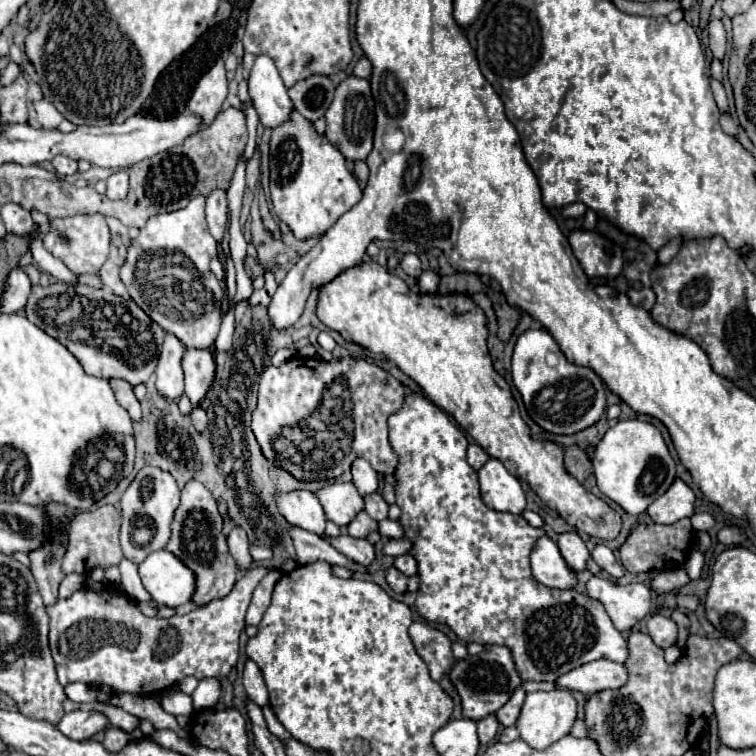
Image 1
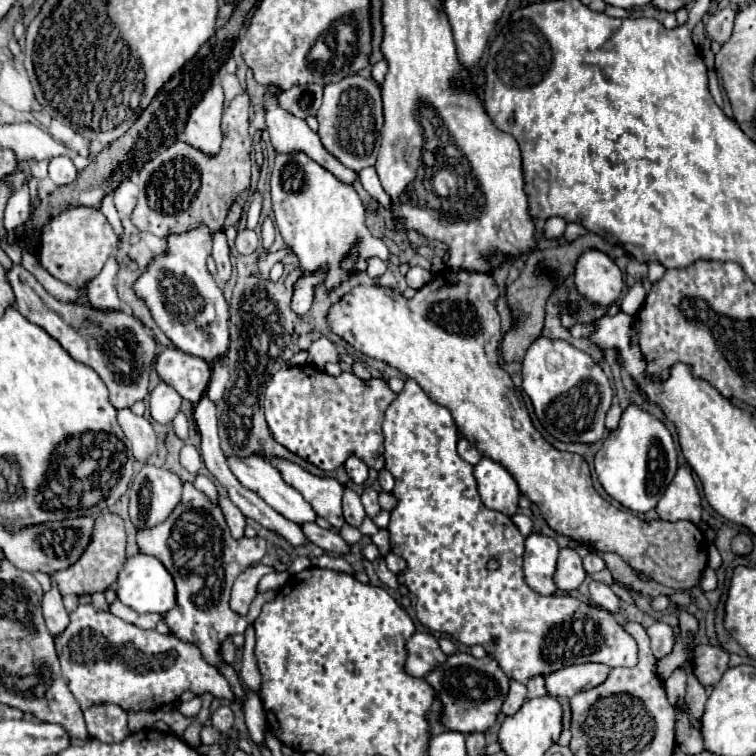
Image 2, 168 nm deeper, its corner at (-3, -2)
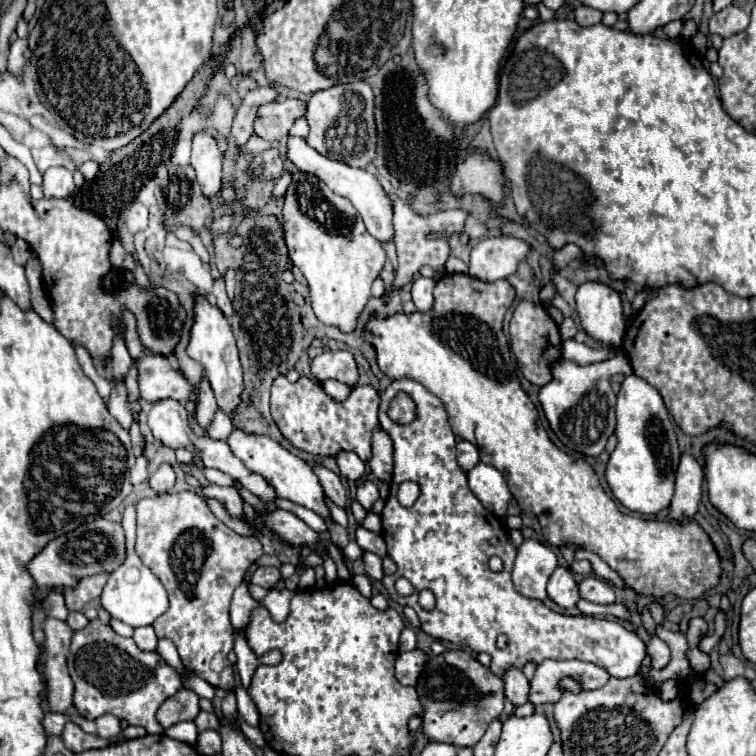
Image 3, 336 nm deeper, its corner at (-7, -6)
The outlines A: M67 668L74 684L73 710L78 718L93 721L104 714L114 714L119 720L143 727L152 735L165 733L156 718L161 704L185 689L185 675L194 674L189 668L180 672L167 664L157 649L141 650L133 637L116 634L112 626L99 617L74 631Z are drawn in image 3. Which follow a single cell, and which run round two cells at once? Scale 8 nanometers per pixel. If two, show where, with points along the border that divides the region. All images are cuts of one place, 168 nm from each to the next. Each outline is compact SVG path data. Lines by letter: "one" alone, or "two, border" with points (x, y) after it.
A: one

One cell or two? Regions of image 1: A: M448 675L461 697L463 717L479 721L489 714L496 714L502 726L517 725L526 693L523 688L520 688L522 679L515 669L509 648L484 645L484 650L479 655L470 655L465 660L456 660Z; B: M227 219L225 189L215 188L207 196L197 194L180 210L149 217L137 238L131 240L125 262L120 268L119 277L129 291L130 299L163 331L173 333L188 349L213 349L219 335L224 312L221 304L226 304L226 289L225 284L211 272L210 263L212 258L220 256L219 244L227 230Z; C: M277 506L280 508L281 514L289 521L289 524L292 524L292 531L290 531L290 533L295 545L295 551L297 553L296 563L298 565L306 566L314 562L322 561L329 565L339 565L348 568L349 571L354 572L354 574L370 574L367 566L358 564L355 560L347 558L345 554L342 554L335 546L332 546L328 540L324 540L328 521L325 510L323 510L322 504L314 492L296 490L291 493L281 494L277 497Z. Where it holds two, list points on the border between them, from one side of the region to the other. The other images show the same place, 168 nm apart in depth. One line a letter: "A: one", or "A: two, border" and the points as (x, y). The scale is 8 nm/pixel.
A: two, border (519, 688), (511, 694), (496, 713)
B: two, border (206, 196), (205, 219), (207, 229), (219, 243)
C: two, border (292, 526), (296, 525), (323, 537)

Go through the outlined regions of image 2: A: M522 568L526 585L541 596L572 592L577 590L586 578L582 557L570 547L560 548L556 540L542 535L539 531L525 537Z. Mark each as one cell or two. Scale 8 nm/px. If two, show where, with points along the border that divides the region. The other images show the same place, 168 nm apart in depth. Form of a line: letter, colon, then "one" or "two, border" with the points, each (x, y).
A: two, border (561, 548), (558, 551), (555, 570), (552, 575), (553, 583), (558, 591)

